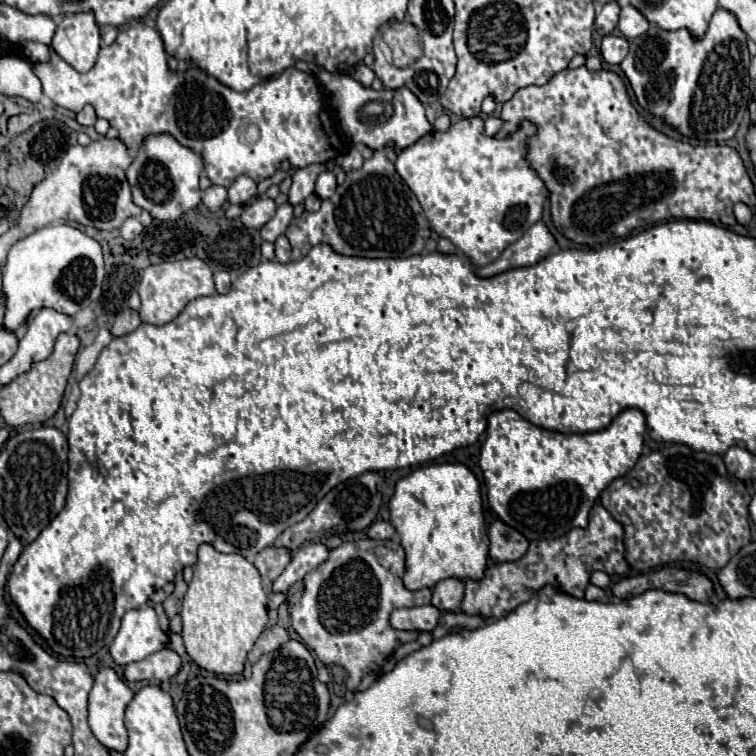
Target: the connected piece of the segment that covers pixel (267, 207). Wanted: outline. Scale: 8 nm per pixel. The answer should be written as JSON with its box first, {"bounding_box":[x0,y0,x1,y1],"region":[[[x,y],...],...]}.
{"bounding_box":[242,197,276,229],"region":[[[262,197],[258,199],[256,203],[252,203],[244,213],[242,213],[242,223],[246,227],[254,227],[254,229],[260,229],[262,225],[266,225],[272,215],[276,213],[276,203],[270,199],[270,197]]]}

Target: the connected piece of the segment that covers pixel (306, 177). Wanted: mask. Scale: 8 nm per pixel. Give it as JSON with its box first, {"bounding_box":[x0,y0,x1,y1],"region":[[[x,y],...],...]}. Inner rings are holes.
{"bounding_box":[288,165,324,205],"region":[[[310,165],[310,167],[298,169],[292,175],[292,187],[290,187],[290,193],[288,193],[288,203],[290,205],[304,203],[304,199],[314,193],[314,181],[316,181],[316,177],[322,169],[324,169],[322,165]]]}

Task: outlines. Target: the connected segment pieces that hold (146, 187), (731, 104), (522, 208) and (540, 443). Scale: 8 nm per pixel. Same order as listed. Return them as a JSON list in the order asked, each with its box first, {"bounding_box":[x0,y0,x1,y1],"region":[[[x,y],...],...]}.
[{"bounding_box":[128,135,202,221],"region":[[[152,135],[144,141],[142,149],[128,167],[128,183],[132,187],[134,203],[146,209],[154,219],[176,221],[186,211],[200,205],[198,177],[202,171],[202,159],[194,151],[182,147],[172,135]]]},{"bounding_box":[620,9,752,145],"region":[[[718,9],[714,13],[702,39],[694,39],[686,29],[664,31],[656,25],[650,25],[644,35],[630,41],[630,53],[620,63],[620,69],[630,81],[638,105],[650,115],[664,119],[682,137],[690,139],[692,145],[718,145],[736,135],[752,95],[752,79],[748,75],[748,67],[750,53],[746,47],[746,33],[740,29],[736,17],[726,9]]]},{"bounding_box":[396,117,548,267],"region":[[[472,117],[460,119],[446,133],[432,131],[408,149],[398,153],[396,171],[420,201],[424,215],[430,221],[430,227],[440,237],[450,239],[456,249],[462,251],[476,267],[496,261],[496,257],[500,257],[500,253],[508,245],[518,241],[542,217],[542,207],[548,197],[548,189],[524,159],[526,137],[532,133],[534,127],[530,123],[522,123],[522,127],[506,139],[486,137],[484,121],[480,117]]]},{"bounding_box":[480,409,646,539],"region":[[[514,409],[496,411],[488,417],[486,441],[480,453],[480,469],[484,473],[488,503],[498,517],[518,529],[526,539],[556,539],[574,527],[588,525],[588,513],[600,493],[616,479],[628,473],[638,461],[644,447],[646,417],[640,409],[624,409],[606,429],[596,433],[558,433],[532,425]]]}]

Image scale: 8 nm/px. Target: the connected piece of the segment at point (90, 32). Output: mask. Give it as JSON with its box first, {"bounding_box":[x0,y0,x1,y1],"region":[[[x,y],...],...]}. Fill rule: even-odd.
{"bounding_box":[52,15,100,73],"region":[[[66,15],[56,27],[52,49],[76,71],[86,73],[92,69],[100,51],[100,29],[94,21],[94,15]]]}

